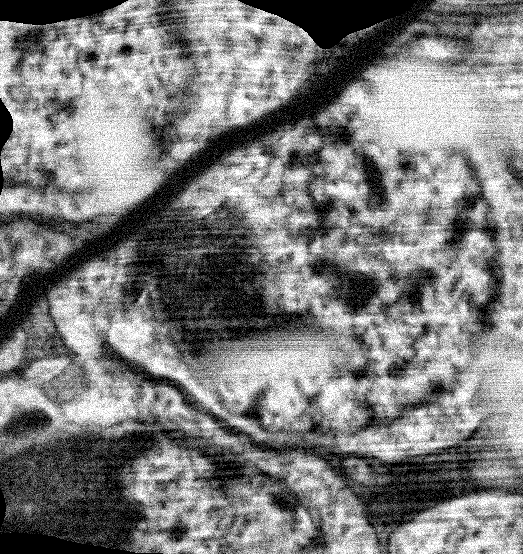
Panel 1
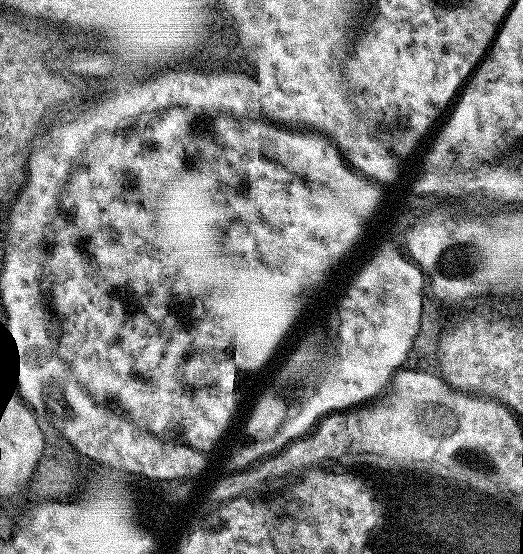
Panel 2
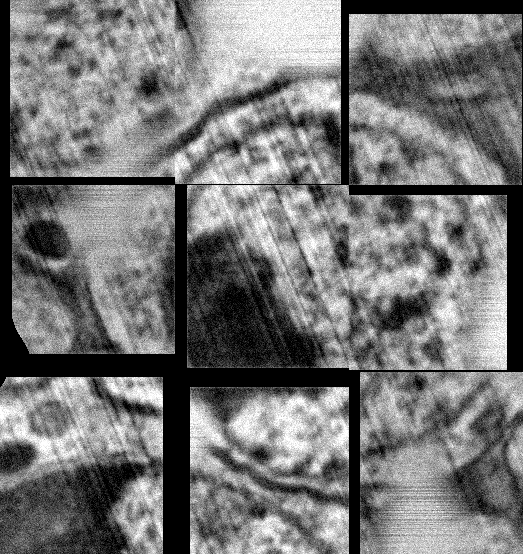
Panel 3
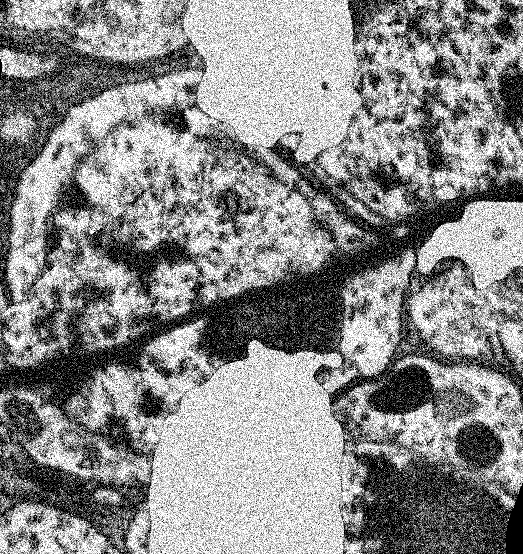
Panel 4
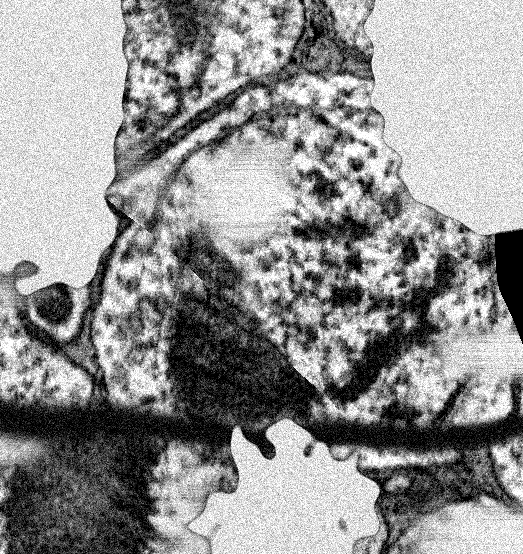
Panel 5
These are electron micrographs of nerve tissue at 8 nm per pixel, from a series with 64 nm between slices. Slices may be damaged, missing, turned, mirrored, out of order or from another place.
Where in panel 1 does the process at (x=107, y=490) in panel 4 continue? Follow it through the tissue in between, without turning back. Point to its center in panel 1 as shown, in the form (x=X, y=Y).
(x=357, y=469)

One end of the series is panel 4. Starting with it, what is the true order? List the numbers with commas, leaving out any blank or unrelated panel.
4, 5, 3, 2, 1

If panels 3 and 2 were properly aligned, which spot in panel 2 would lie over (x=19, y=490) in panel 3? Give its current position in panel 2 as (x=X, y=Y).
(x=473, y=491)

